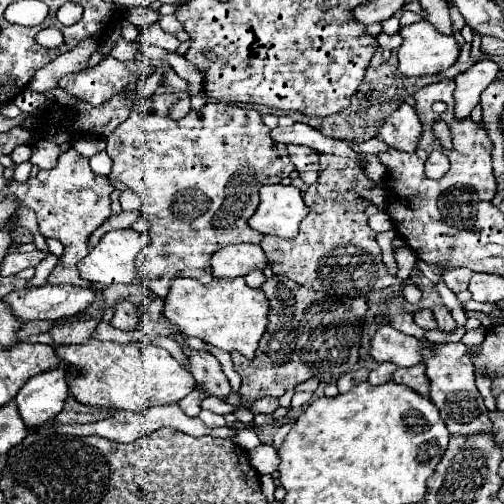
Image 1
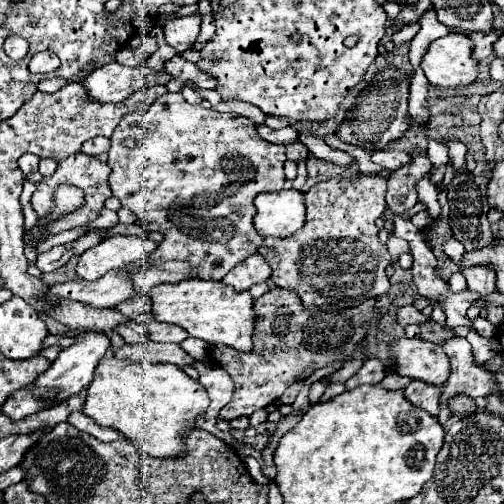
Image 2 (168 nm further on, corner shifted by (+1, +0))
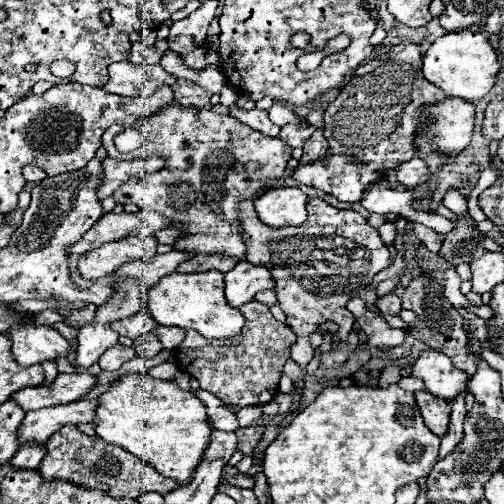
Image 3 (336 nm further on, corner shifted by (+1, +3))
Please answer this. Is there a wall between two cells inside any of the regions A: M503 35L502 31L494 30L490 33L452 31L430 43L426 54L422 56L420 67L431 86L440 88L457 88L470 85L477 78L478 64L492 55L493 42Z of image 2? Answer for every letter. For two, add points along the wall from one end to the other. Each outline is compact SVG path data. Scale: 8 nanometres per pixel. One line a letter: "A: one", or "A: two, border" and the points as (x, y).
A: two, border (469, 34), (468, 37), (472, 42), (472, 58), (477, 64)

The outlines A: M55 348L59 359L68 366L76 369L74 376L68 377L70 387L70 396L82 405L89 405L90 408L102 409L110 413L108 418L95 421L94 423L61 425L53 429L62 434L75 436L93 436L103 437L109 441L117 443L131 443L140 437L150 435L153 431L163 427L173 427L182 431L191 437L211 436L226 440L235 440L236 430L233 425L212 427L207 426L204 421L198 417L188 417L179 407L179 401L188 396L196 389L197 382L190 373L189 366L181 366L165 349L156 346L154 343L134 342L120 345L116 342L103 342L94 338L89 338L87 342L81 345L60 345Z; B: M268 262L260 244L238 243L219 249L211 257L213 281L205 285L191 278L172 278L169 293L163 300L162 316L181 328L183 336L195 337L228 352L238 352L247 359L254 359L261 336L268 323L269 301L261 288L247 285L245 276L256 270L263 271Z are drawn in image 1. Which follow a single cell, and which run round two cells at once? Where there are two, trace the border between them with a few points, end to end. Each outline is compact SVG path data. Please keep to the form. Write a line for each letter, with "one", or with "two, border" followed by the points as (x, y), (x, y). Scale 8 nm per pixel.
A: two, border (177, 404), (156, 405), (143, 413), (120, 410), (113, 411), (110, 414)
B: two, border (213, 278), (227, 280), (236, 279), (239, 276), (244, 278)

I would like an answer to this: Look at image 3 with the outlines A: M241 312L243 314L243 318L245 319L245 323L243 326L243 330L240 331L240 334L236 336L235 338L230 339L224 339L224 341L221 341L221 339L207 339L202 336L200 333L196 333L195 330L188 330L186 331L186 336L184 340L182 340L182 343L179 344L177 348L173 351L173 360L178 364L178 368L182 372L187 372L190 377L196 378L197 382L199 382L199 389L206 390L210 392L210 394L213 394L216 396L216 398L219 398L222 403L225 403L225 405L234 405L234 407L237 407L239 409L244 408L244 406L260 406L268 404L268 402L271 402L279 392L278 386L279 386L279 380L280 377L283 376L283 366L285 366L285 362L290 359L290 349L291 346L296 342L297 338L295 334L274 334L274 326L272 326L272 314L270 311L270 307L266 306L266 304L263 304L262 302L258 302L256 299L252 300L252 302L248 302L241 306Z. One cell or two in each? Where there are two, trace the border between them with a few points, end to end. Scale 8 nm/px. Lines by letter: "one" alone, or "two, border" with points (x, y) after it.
A: one

